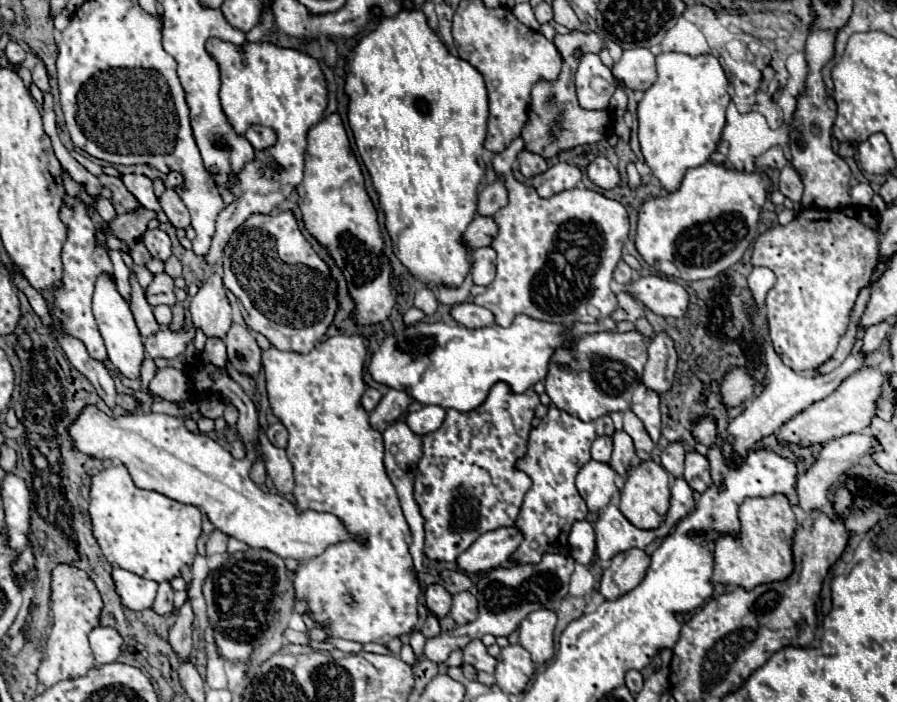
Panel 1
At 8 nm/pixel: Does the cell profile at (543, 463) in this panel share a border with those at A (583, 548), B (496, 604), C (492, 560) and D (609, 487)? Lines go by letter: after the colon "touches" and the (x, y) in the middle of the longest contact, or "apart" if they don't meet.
A: touches (570, 530)
B: touches (540, 559)
C: touches (519, 542)
D: touches (577, 488)

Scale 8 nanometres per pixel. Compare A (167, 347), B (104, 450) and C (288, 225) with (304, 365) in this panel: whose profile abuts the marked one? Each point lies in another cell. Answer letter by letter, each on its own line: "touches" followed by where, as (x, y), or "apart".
A: apart
B: touches (332, 543)
C: touches (298, 351)

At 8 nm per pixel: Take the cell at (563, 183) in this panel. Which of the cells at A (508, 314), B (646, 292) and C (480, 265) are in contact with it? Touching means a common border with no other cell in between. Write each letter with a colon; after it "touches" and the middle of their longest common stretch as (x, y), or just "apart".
A: touches (554, 193)
B: apart
C: apart

